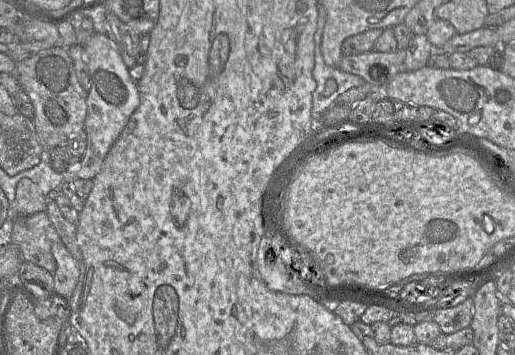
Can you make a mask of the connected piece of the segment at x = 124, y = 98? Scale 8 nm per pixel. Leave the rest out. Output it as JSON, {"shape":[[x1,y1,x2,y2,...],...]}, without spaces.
{"shape":[[94,33,84,45,89,66,90,89,87,93,87,115,84,121,86,150,75,172,65,174,65,180,93,179,100,171,103,161,114,142,121,134,130,116,139,106,137,83,130,76,129,69,106,34]]}

